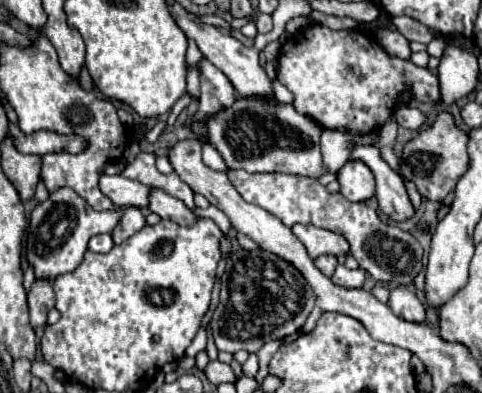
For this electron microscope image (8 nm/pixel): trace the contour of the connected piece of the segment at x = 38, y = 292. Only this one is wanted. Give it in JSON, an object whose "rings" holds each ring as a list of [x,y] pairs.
{"rings":[[[35,280],[29,290],[27,302],[29,302],[31,326],[33,328],[43,326],[47,322],[49,310],[55,308],[55,292],[53,292],[51,282],[49,280]]]}

